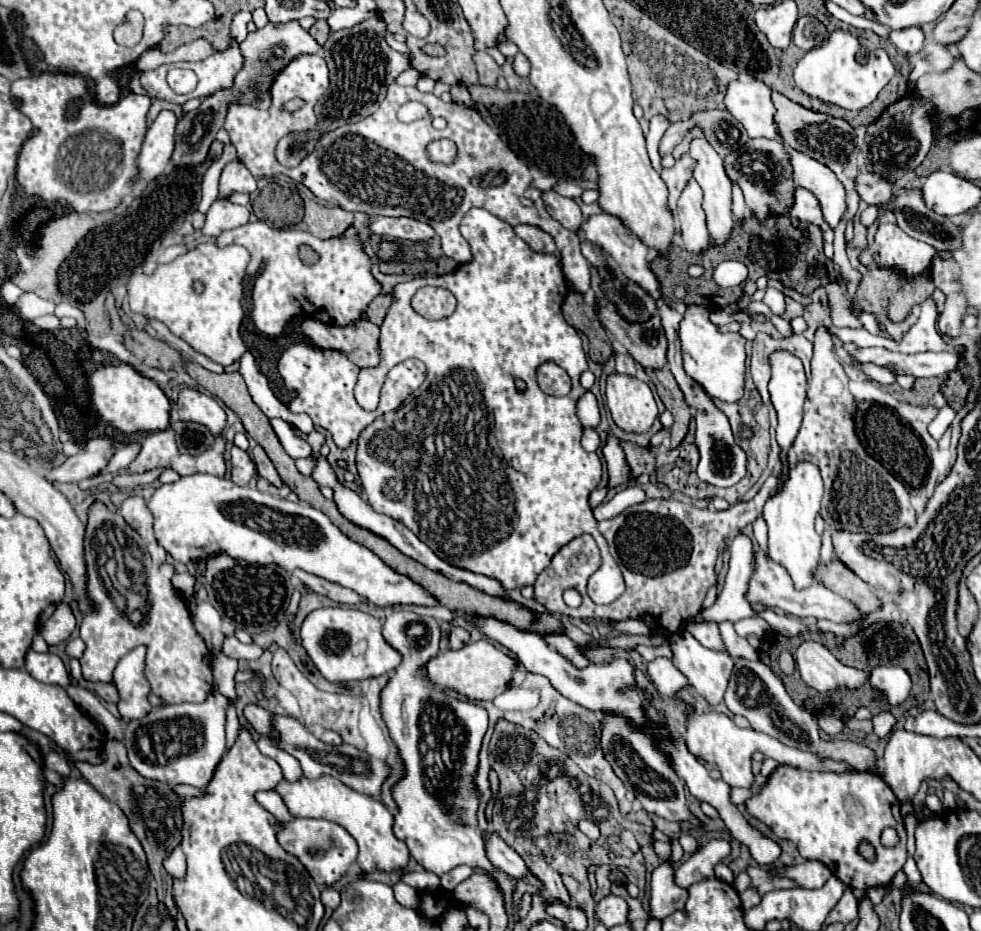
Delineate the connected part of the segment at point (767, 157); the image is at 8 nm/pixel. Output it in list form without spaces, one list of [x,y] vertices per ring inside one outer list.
[[[752,139],[740,151],[726,155],[724,165],[728,177],[738,181],[742,187],[746,203],[756,219],[766,219],[768,213],[788,213],[788,199],[792,199],[792,187],[796,187],[796,183],[788,175],[788,155],[784,155],[780,143],[772,143],[770,139]]]

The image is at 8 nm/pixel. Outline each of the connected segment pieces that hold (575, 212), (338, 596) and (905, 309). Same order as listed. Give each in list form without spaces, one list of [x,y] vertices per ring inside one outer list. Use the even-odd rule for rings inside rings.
[[[546,191],[544,201],[546,201],[546,207],[548,207],[548,213],[562,227],[566,227],[568,231],[574,231],[574,233],[580,231],[580,227],[584,223],[584,215],[582,215],[582,209],[576,205],[574,199],[562,197],[556,191]]]
[[[294,569],[292,575],[294,575],[296,579],[300,579],[308,589],[312,589],[312,591],[316,591],[316,593],[320,593],[320,595],[336,601],[336,603],[354,605],[354,603],[358,603],[358,601],[364,601],[364,599],[362,599],[360,595],[356,595],[352,589],[346,589],[346,587],[342,587],[342,585],[330,583],[330,581],[320,579],[320,577],[316,577],[316,575],[310,575],[310,573],[302,571],[302,569]]]
[[[872,267],[862,277],[862,283],[860,283],[854,299],[858,301],[858,305],[864,311],[888,315],[892,321],[902,321],[916,303],[926,301],[932,293],[934,293],[934,283],[932,283],[930,271],[924,271],[916,277],[908,277],[908,275],[904,275],[904,273],[900,273],[898,269],[892,269],[892,267]]]

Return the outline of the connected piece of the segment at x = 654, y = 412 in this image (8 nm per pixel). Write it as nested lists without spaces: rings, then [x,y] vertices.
[[[610,375],[606,403],[614,423],[624,433],[646,433],[658,417],[658,407],[650,387],[634,377]]]

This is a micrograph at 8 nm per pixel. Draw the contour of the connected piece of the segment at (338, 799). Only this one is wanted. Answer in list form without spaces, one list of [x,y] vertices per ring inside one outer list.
[[[322,775],[318,779],[302,777],[298,783],[282,781],[276,791],[282,795],[290,813],[296,817],[328,819],[342,825],[358,843],[358,865],[362,871],[404,871],[410,861],[410,851],[404,841],[398,841],[392,833],[392,813],[374,797],[352,791],[340,779],[332,775]]]

